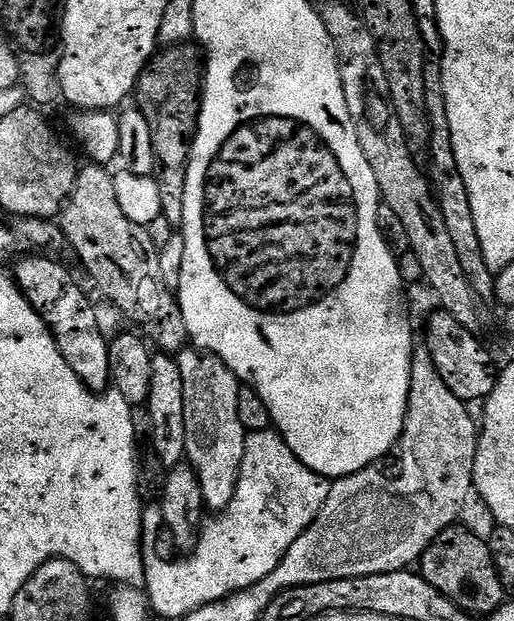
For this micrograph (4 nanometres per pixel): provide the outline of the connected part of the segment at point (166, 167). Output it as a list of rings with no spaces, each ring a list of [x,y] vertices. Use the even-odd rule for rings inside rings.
[[[197,45],[169,47],[153,55],[151,61],[144,66],[134,91],[136,108],[145,116],[150,127],[150,140],[159,168],[156,178],[162,203],[161,217],[168,220],[174,230],[181,229],[184,225],[185,172],[188,170],[202,96],[201,58]]]

